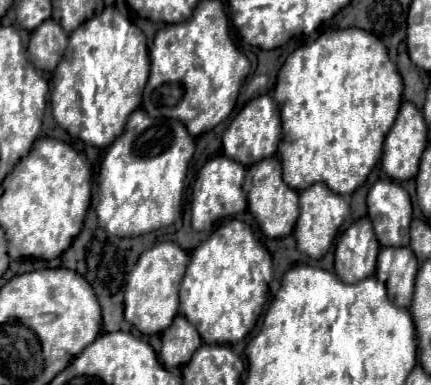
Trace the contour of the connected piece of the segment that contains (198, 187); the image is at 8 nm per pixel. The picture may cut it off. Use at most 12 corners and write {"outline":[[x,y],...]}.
{"outline":[[215,156],[193,184],[193,230],[247,208],[245,166]]}

